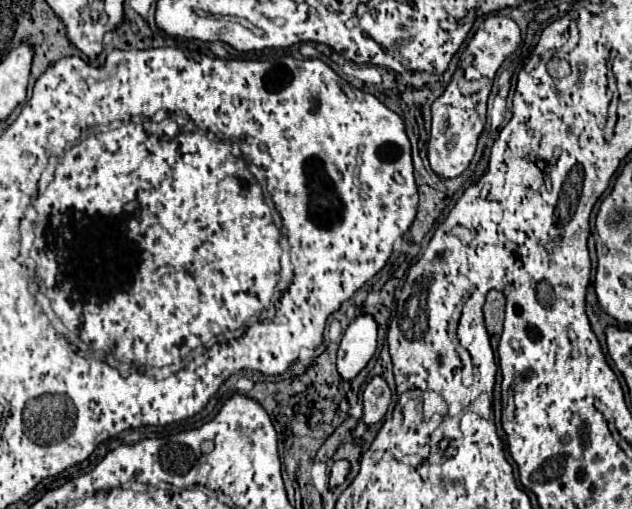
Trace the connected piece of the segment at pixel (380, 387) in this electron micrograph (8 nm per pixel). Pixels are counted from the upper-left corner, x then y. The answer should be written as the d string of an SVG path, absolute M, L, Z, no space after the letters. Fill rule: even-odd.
M373 376L367 388L363 390L363 422L367 426L379 422L385 416L389 402L391 402L391 390L387 382L381 376Z

